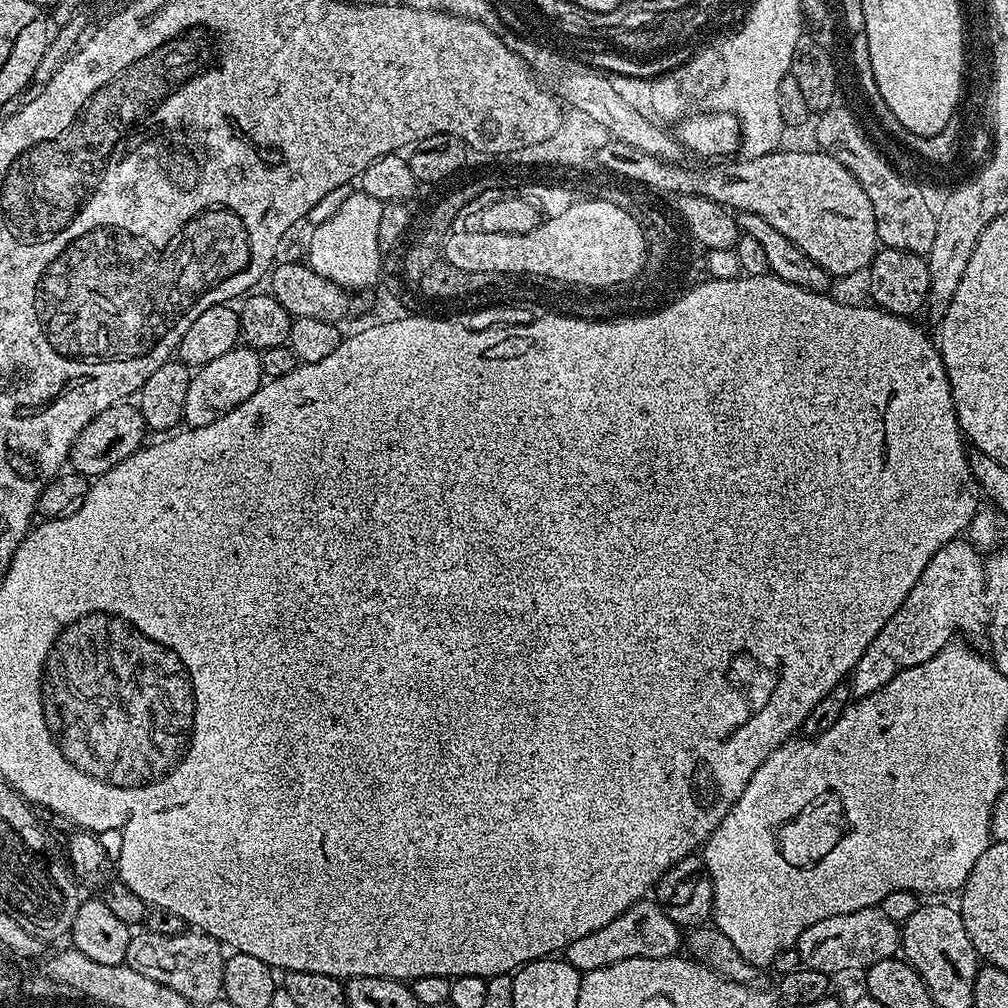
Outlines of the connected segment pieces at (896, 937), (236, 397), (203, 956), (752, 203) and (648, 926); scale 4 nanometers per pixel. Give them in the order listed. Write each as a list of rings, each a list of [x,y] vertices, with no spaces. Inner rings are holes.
[[[879,907],[863,908],[850,914],[822,918],[814,926],[806,926],[796,940],[795,951],[800,952],[799,963],[819,972],[863,973],[874,962],[893,959],[900,944],[901,929],[890,918],[880,913]]]
[[[237,346],[226,350],[226,354],[221,354],[219,358],[214,358],[214,362],[206,362],[195,369],[190,378],[190,390],[186,390],[183,423],[188,428],[210,426],[218,422],[218,418],[230,414],[230,410],[242,406],[250,394],[261,391],[265,374],[260,365],[260,355],[257,349]]]
[[[185,930],[182,934],[140,931],[133,935],[126,950],[128,967],[138,970],[138,974],[146,978],[154,978],[154,982],[162,986],[170,986],[170,990],[178,990],[178,994],[182,994],[182,998],[189,1000],[193,1006],[212,1004],[216,999],[221,999],[226,952],[220,941],[208,936],[203,930]]]
[[[777,150],[770,154],[762,154],[758,158],[733,159],[731,162],[708,162],[698,167],[694,172],[686,172],[683,169],[668,168],[657,164],[651,159],[638,159],[633,157],[626,168],[629,175],[640,177],[651,184],[659,184],[662,188],[671,188],[678,194],[700,194],[702,198],[710,198],[719,204],[725,204],[737,213],[749,212],[758,214],[758,218],[766,218],[774,230],[786,234],[798,250],[802,250],[822,270],[826,270],[829,277],[852,276],[855,272],[863,273],[871,265],[872,259],[878,251],[876,239],[876,223],[874,222],[874,206],[870,206],[870,198],[866,196],[866,190],[830,154],[819,150],[812,152],[784,152]]]
[[[645,898],[630,906],[618,918],[614,918],[614,922],[602,926],[602,930],[594,930],[586,934],[586,938],[578,938],[568,945],[566,959],[583,974],[590,970],[598,970],[602,966],[614,966],[614,962],[622,962],[626,958],[665,960],[668,956],[677,955],[681,948],[681,925],[677,924],[655,899]]]

